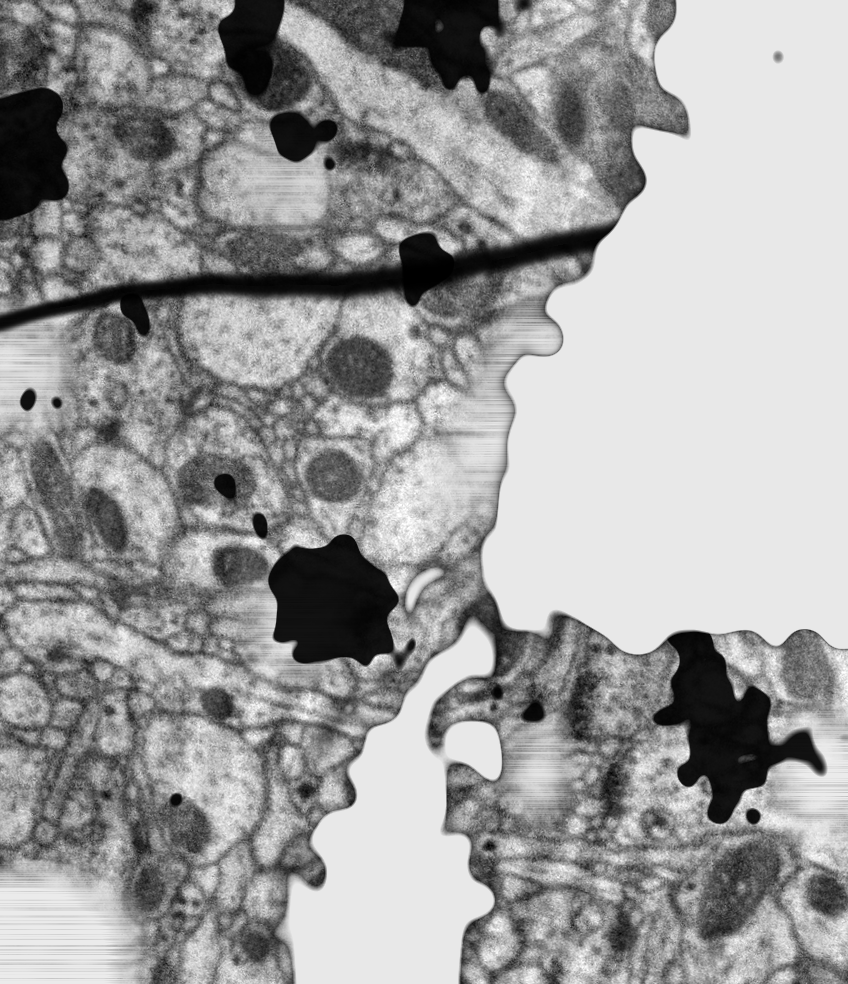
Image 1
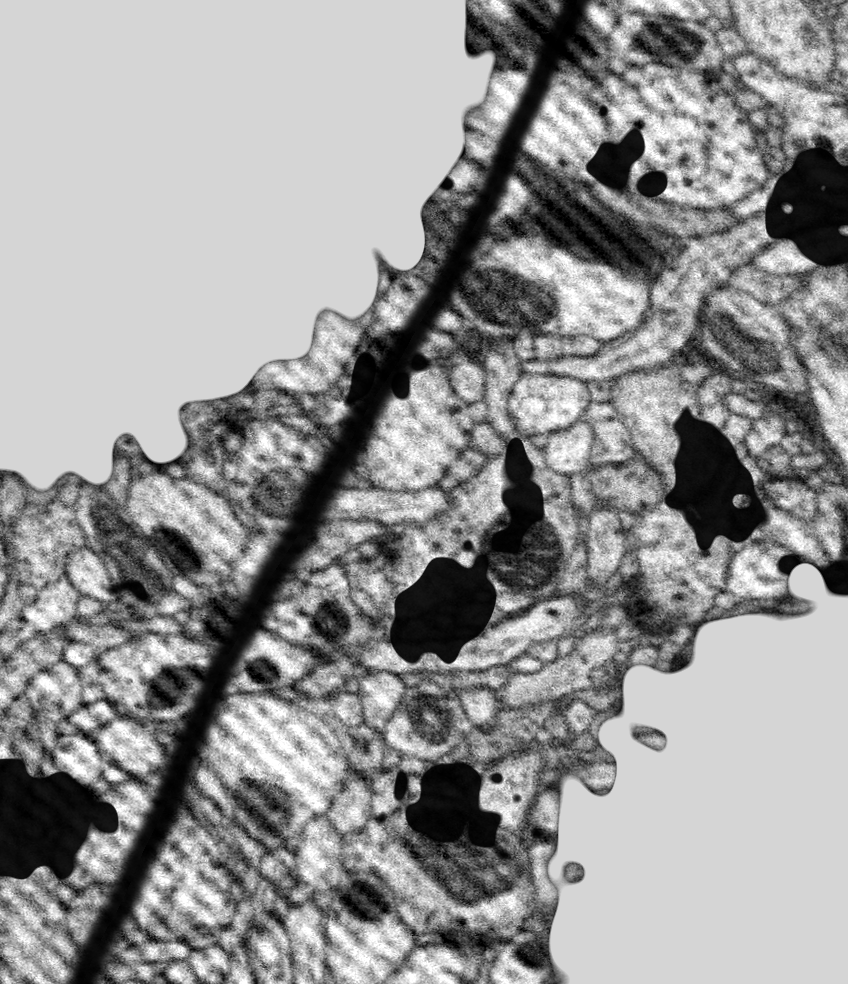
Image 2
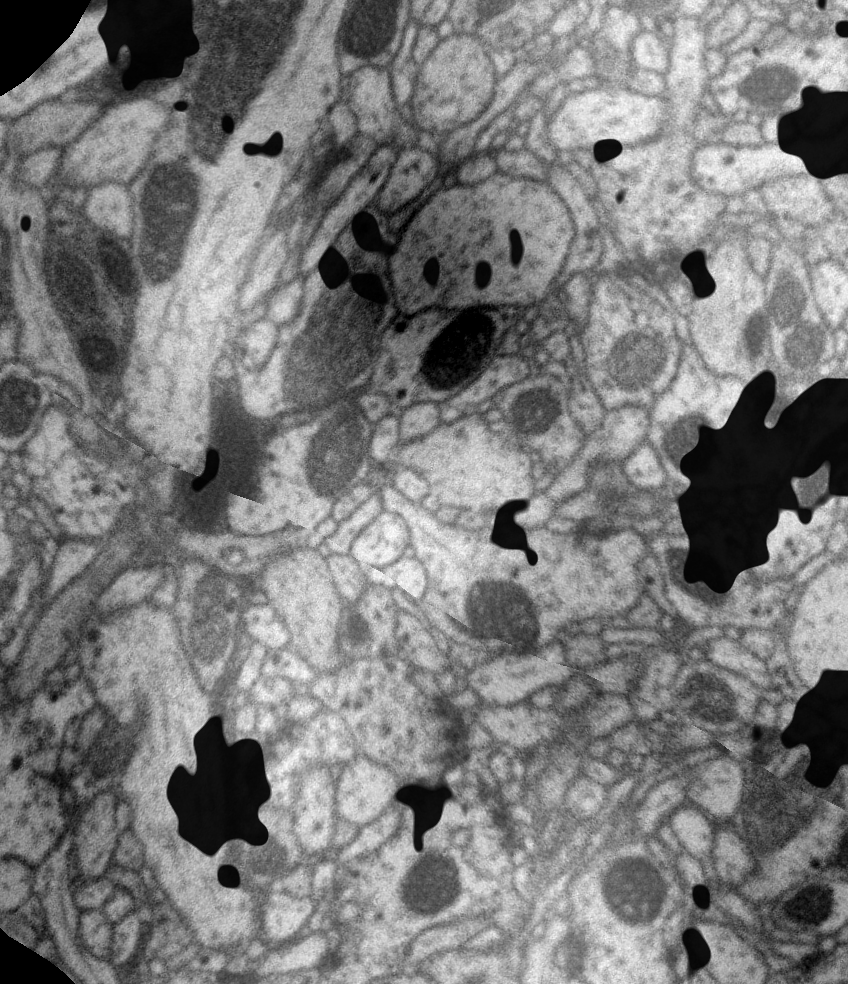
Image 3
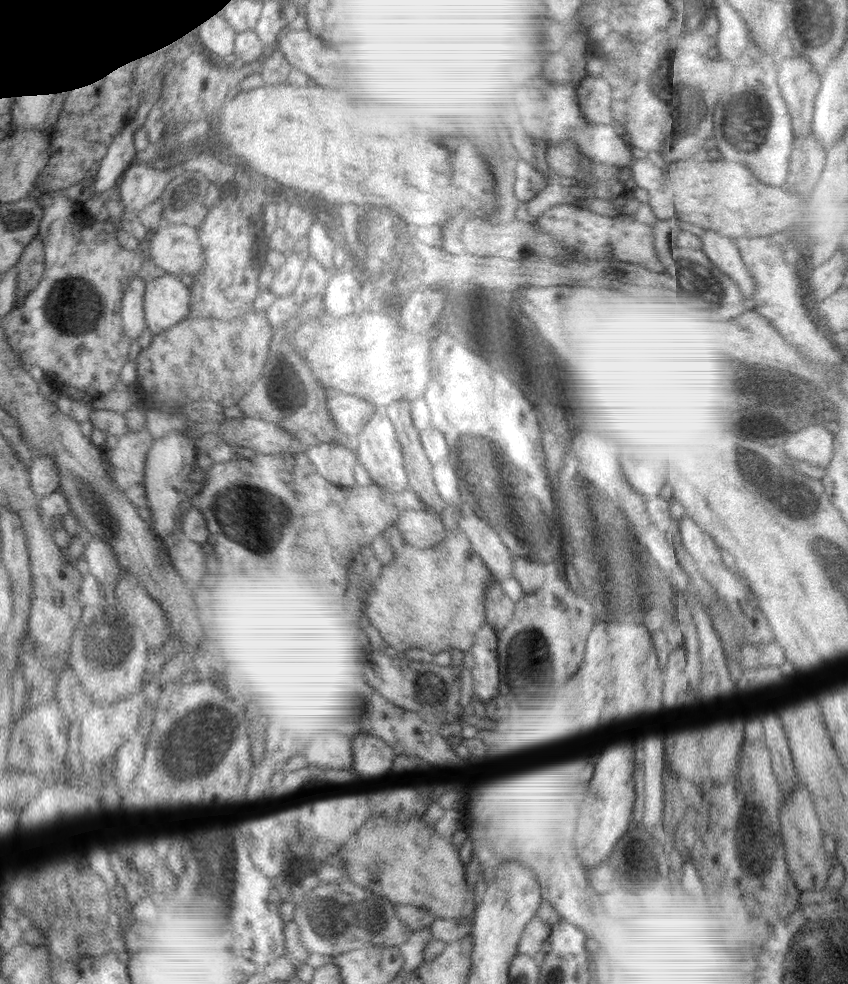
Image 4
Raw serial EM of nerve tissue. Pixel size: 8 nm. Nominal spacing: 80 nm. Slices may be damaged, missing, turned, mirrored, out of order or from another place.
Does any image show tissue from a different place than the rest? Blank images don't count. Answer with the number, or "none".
none

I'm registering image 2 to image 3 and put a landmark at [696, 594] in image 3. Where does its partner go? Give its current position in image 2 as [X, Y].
[347, 641]

